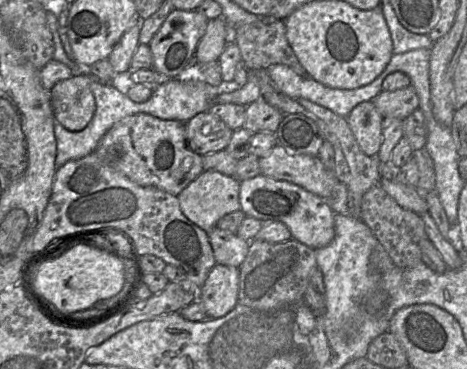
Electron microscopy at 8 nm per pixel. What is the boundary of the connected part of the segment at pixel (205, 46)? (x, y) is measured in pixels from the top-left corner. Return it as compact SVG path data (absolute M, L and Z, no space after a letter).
M223 17L209 20L196 50L198 65L218 61L227 44L226 28L227 23Z

